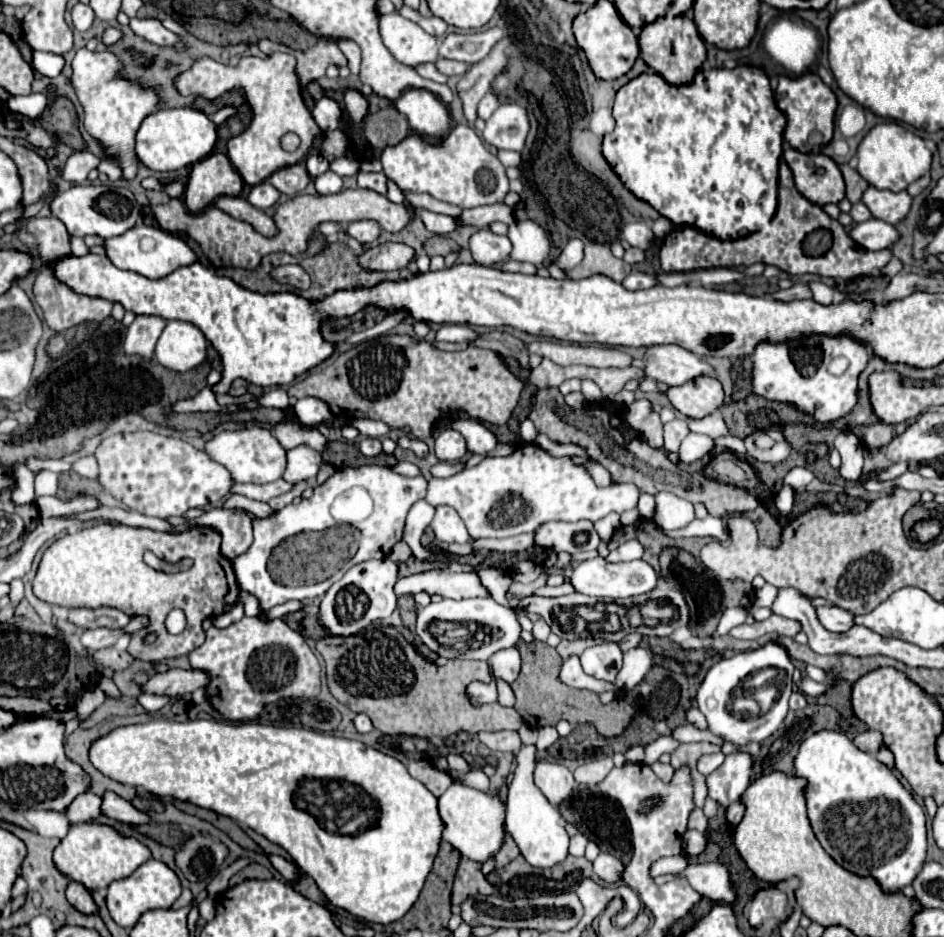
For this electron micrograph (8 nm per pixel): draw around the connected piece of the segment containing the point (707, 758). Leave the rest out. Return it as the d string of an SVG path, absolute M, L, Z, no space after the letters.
M712 753L712 755L702 755L698 761L698 771L704 775L710 775L710 771L716 771L722 763L724 763L724 755L722 753Z

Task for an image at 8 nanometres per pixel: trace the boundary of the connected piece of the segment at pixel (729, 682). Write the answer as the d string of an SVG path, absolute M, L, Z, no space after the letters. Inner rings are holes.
M770 641L770 643L766 643L764 647L758 647L758 649L754 649L754 651L744 651L744 653L738 653L738 655L730 657L730 659L720 659L720 661L708 671L708 675L704 677L704 681L702 681L700 689L698 689L698 695L696 695L698 709L700 709L700 713L704 713L704 717L706 717L706 721L708 721L708 729L710 729L714 735L720 735L724 741L732 741L732 743L738 743L738 745L748 743L748 741L760 741L760 743L762 743L762 741L768 739L772 733L776 733L776 729L782 725L782 721L784 721L784 717L786 717L786 713L788 713L788 697L790 697L790 693L792 693L792 673L794 673L794 665L792 665L792 661L790 661L788 651L786 651L782 645L774 643L774 641ZM764 667L784 669L784 671L788 673L788 675L786 675L786 685L784 685L780 697L774 701L774 705L772 705L772 709L770 709L768 713L758 715L758 717L748 717L748 719L744 719L740 713L734 713L734 711L728 709L728 705L734 701L732 691L740 685L742 679L746 679L750 673L756 673L756 671L760 671L760 669L764 669Z

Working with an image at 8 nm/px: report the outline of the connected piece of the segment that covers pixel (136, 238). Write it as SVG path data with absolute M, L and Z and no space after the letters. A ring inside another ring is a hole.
M134 225L130 231L126 231L124 235L112 237L106 241L106 255L110 257L110 261L118 267L118 269L126 269L126 271L134 271L140 275L146 275L148 279L160 279L166 277L170 271L190 265L196 261L194 251L188 247L188 243L168 231L162 231L158 227L146 227L146 225ZM148 237L148 253L142 251L140 241Z

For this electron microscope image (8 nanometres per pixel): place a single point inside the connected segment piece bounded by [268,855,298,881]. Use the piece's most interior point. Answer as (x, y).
(285, 868)

